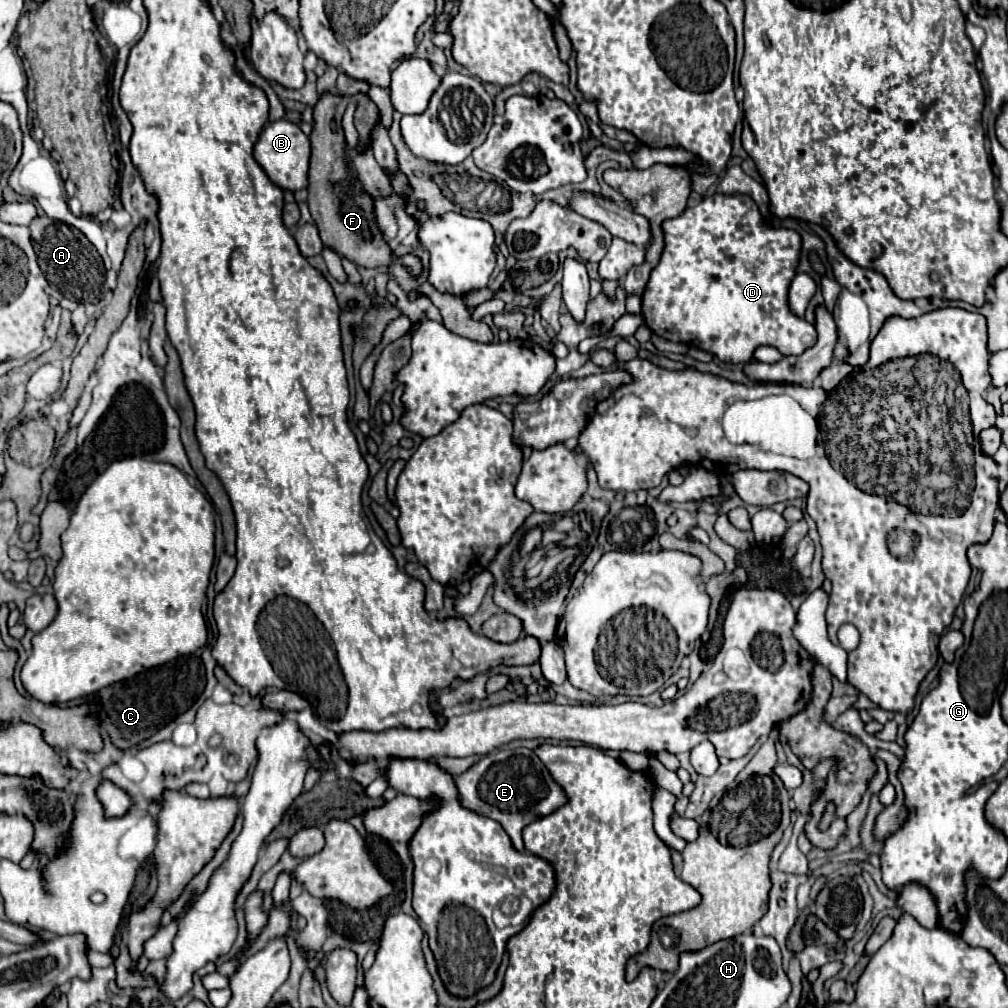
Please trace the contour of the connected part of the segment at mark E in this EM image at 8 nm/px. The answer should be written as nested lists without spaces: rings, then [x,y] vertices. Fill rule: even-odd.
[[[529,748],[493,750],[491,754],[479,758],[469,770],[455,776],[455,782],[461,806],[473,810],[475,814],[497,820],[509,834],[515,850],[523,850],[521,830],[527,824],[543,818],[545,814],[553,814],[553,810],[559,810],[567,802],[565,790],[561,790],[547,766]]]

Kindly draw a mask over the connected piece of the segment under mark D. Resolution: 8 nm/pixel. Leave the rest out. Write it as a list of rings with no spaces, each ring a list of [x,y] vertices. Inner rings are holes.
[[[745,194],[707,196],[699,204],[689,206],[681,216],[665,220],[661,228],[665,234],[665,246],[659,264],[651,270],[641,312],[645,324],[657,336],[671,342],[697,346],[729,364],[749,362],[759,346],[775,346],[785,356],[803,354],[813,346],[817,340],[815,326],[805,318],[795,316],[789,308],[789,286],[797,274],[801,254],[801,236],[795,230],[771,226],[767,220],[763,220],[757,204]],[[727,218],[739,218],[733,232],[729,232]]]

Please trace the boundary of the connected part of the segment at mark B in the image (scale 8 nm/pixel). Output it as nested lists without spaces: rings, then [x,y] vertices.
[[[277,120],[269,122],[257,144],[255,144],[255,160],[261,164],[261,168],[267,172],[267,176],[283,190],[297,192],[307,186],[307,170],[309,170],[309,158],[311,158],[311,142],[303,134],[303,130],[291,122],[291,120]]]

